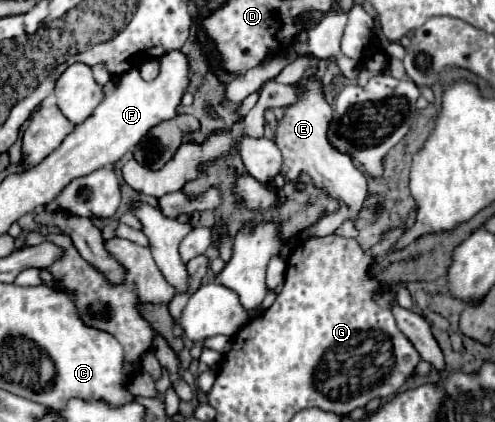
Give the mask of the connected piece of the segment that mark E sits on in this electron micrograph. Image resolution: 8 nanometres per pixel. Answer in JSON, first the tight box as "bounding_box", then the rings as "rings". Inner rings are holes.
{"bounding_box":[275,67,367,243],"rings":[[[307,67],[305,69],[303,77],[299,79],[299,85],[303,87],[301,93],[297,95],[297,99],[291,105],[287,105],[287,109],[283,113],[283,119],[277,121],[277,127],[275,127],[275,145],[279,147],[279,151],[283,155],[283,165],[281,165],[279,175],[285,179],[285,183],[297,181],[299,177],[303,179],[307,175],[309,181],[315,187],[323,189],[329,197],[335,197],[339,201],[341,209],[337,211],[337,215],[325,217],[317,225],[313,225],[305,233],[301,233],[299,243],[303,243],[309,237],[329,235],[343,221],[357,217],[357,213],[361,209],[361,203],[367,197],[365,175],[355,167],[355,163],[351,161],[349,155],[339,153],[335,147],[329,145],[329,141],[325,137],[329,121],[331,121],[331,115],[333,115],[333,109],[327,103],[327,99],[323,95],[323,83],[321,83],[321,79],[315,77],[315,73],[317,73],[317,67]]]}

